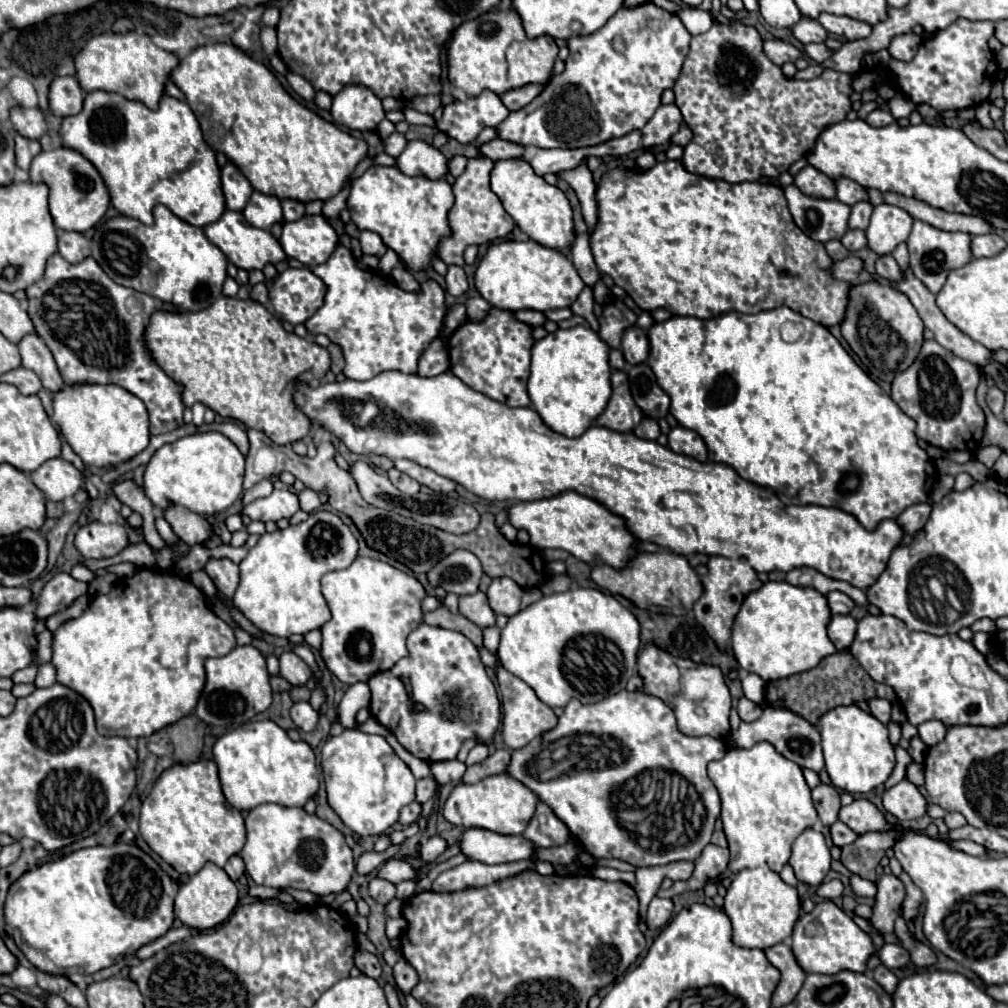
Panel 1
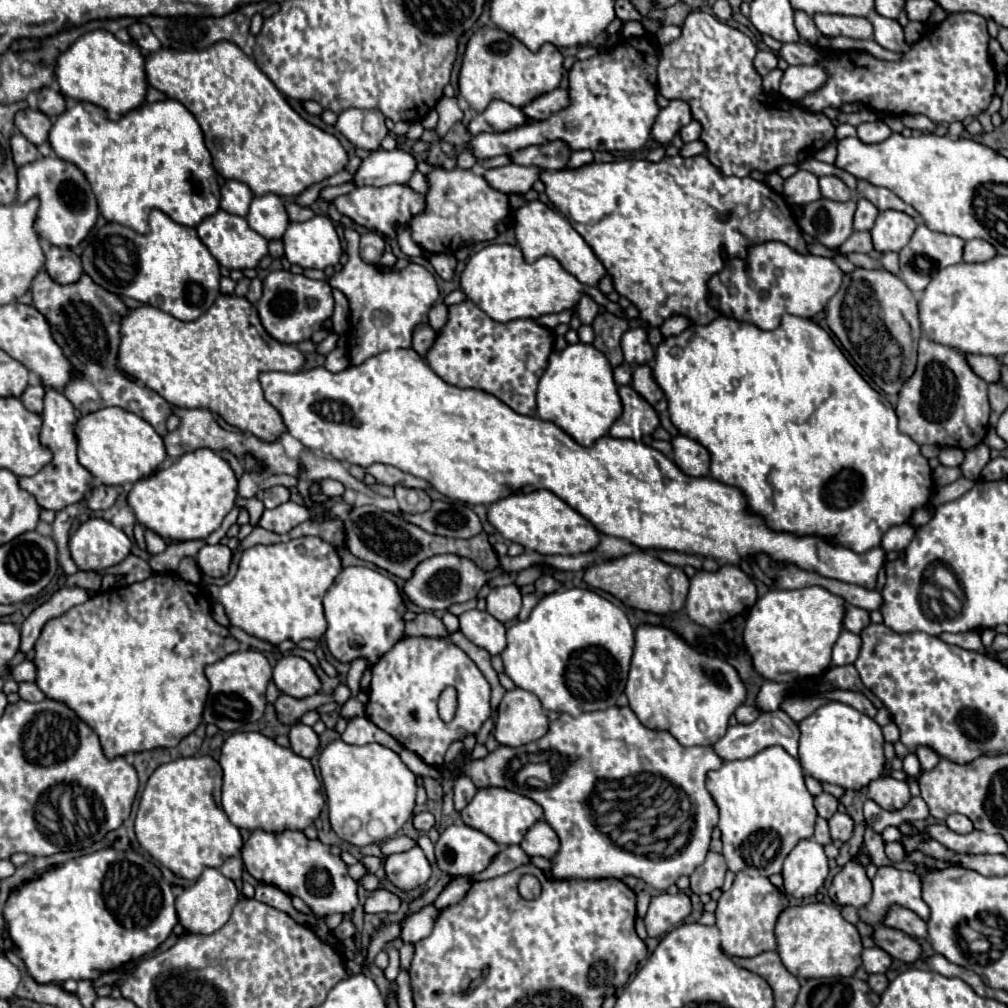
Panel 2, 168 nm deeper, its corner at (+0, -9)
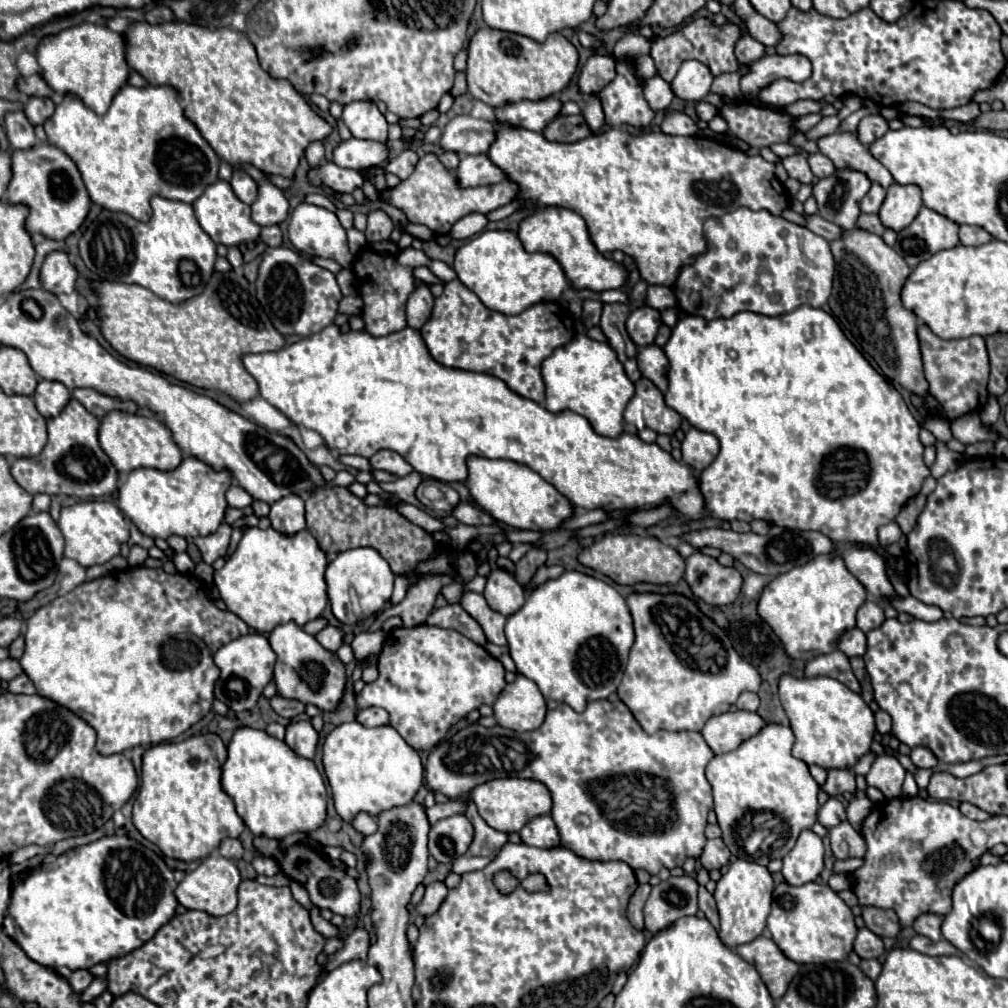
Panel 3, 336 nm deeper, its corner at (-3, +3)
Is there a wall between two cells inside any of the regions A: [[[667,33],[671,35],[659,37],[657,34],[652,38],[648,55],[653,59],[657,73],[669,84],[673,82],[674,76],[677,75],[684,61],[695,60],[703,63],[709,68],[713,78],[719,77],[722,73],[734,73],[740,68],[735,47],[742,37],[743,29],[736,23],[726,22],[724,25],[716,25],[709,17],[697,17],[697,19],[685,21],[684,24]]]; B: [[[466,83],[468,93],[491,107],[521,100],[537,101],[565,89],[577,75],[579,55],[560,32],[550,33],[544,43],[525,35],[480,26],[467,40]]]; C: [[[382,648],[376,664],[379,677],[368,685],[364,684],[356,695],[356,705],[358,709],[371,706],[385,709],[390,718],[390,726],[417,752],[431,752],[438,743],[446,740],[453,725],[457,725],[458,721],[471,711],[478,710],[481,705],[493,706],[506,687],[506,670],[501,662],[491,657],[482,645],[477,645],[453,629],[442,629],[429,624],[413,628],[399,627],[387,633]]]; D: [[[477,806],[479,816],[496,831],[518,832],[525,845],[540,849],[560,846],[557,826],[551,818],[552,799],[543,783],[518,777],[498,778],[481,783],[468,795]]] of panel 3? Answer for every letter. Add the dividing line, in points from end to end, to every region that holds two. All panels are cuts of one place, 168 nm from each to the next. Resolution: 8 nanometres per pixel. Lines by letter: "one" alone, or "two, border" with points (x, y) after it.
A: one
B: one
C: one
D: two, border (549, 814), (540, 814), (531, 818), (518, 832)

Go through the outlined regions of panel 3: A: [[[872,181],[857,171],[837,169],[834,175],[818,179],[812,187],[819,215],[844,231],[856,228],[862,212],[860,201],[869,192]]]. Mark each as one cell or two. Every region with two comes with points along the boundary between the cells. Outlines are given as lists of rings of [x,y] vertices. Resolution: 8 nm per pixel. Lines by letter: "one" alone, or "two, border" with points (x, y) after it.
A: one

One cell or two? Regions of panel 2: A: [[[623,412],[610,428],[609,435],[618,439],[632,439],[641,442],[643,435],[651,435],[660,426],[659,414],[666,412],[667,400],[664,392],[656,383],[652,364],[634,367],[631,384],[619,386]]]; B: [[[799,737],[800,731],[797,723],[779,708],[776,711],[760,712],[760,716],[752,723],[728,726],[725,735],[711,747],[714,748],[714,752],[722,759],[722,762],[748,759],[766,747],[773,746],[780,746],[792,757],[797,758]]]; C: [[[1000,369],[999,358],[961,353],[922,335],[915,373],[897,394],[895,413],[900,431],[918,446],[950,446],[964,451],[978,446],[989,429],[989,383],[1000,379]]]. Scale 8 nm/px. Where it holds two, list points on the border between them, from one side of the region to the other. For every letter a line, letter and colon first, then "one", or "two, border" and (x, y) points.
A: two, border (631, 384), (644, 398), (659, 413)
B: one
C: two, border (967, 354), (966, 361), (969, 366), (988, 383)

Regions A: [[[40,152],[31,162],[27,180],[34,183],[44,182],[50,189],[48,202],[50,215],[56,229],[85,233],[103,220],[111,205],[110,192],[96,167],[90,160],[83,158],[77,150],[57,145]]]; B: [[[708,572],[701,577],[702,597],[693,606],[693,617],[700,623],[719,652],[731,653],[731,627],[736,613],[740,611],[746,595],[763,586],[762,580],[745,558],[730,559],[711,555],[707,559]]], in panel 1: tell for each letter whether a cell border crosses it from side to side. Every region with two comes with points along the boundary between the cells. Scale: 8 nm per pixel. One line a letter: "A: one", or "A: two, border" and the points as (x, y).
A: one
B: one

